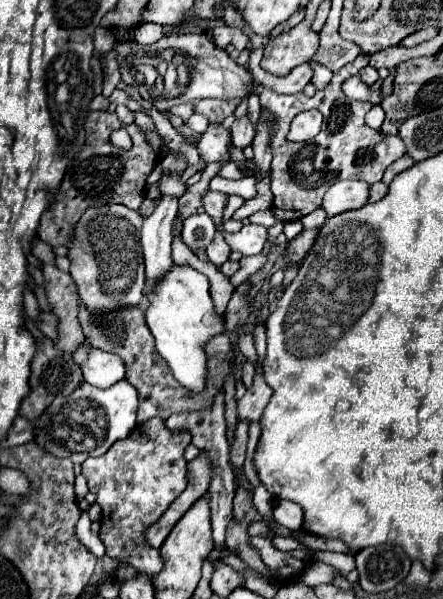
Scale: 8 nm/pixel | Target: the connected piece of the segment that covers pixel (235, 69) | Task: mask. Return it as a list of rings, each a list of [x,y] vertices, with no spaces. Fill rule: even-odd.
[[[165,34],[161,40],[157,40],[153,46],[149,46],[151,50],[165,50],[171,48],[175,52],[181,52],[187,56],[187,64],[189,64],[189,84],[187,90],[173,98],[163,102],[161,110],[167,110],[175,104],[183,104],[183,102],[197,102],[203,98],[219,98],[219,100],[243,100],[247,98],[247,94],[251,92],[251,74],[247,72],[245,66],[239,66],[225,50],[217,48],[205,34]]]

